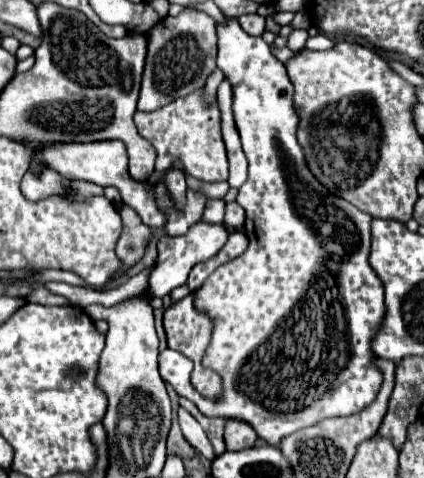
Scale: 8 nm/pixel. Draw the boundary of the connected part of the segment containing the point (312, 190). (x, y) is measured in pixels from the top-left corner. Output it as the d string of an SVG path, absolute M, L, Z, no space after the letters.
M226 18L224 22L218 22L216 32L218 32L218 68L222 70L224 78L232 86L234 120L236 120L236 126L238 126L238 132L240 132L240 138L242 138L242 148L244 148L244 154L246 154L246 160L248 160L248 180L242 184L236 202L246 210L246 236L250 240L248 250L240 258L236 258L234 262L228 262L228 264L220 266L218 270L214 270L214 274L210 274L210 278L206 278L206 282L198 290L194 290L194 308L200 314L210 316L212 322L214 322L212 340L210 340L210 344L208 344L208 348L206 348L206 352L202 356L202 366L210 368L210 370L214 370L214 372L218 372L222 376L222 380L224 380L222 402L206 400L192 388L190 374L194 370L194 362L184 354L174 350L160 352L158 370L160 370L162 380L172 384L174 390L178 392L178 396L184 396L190 402L194 402L204 416L210 416L210 418L216 418L216 416L218 418L236 418L236 420L248 422L256 430L258 438L266 440L272 446L278 446L282 438L294 434L296 430L314 426L314 424L318 424L320 420L326 420L326 418L352 416L352 414L364 410L370 402L374 402L374 398L376 398L376 394L378 394L378 390L382 386L382 372L374 364L374 352L372 352L370 342L376 336L378 328L382 326L384 314L386 314L384 284L382 284L382 280L378 278L378 274L372 270L372 266L368 262L368 256L370 256L370 224L372 224L374 218L370 214L366 214L366 212L360 212L350 202L346 202L346 200L342 200L338 196L332 196L320 182L316 182L316 178L310 174L310 170L308 170L308 166L306 166L306 162L302 158L302 148L298 146L298 140L296 140L298 114L296 114L296 110L292 106L294 88L292 88L292 84L288 80L284 64L272 56L270 46L260 36L248 36L240 28L236 18Z

